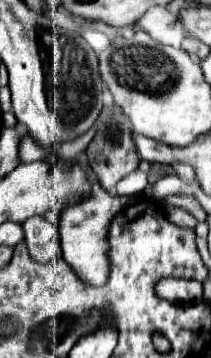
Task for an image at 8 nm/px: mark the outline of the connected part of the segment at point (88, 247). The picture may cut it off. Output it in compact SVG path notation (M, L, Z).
M93 182L91 198L67 208L61 212L61 240L63 240L63 258L73 268L73 272L89 286L105 286L109 280L109 226L111 220L129 206L133 196L117 196Z

